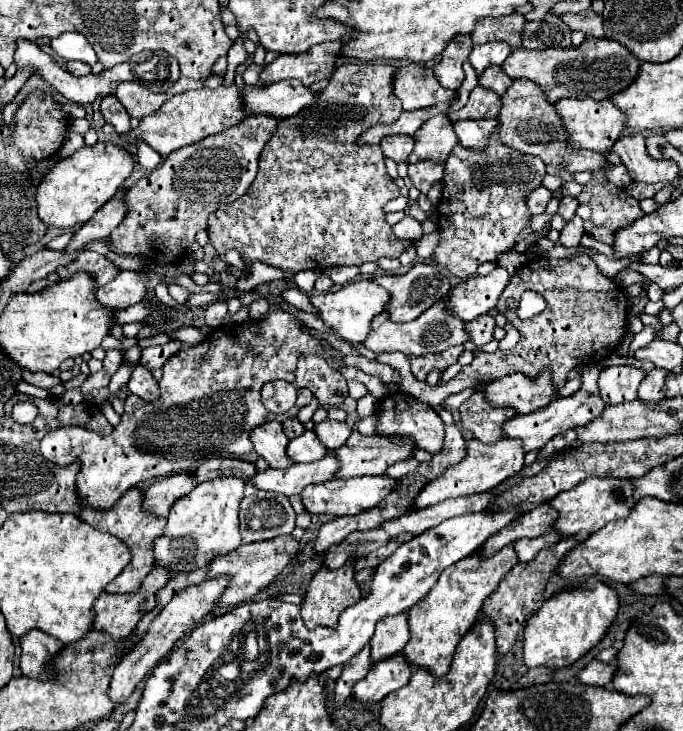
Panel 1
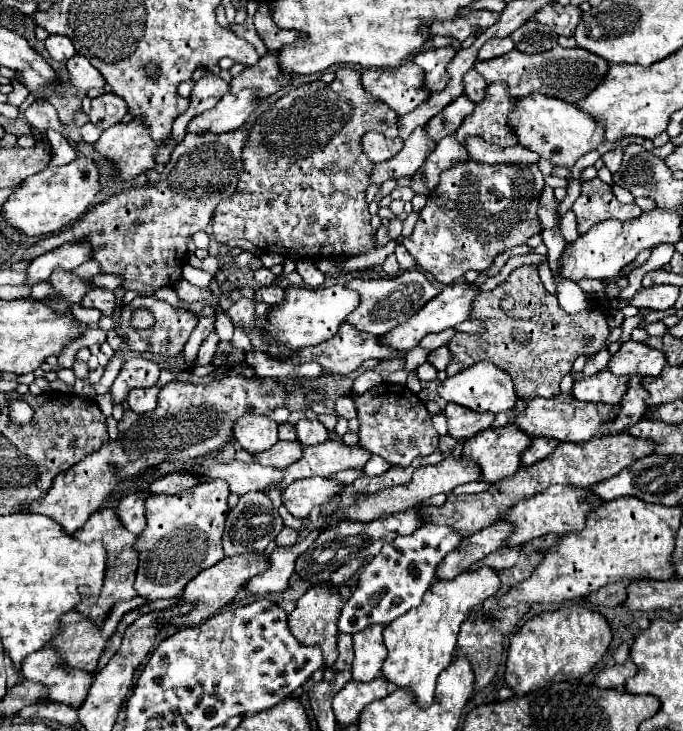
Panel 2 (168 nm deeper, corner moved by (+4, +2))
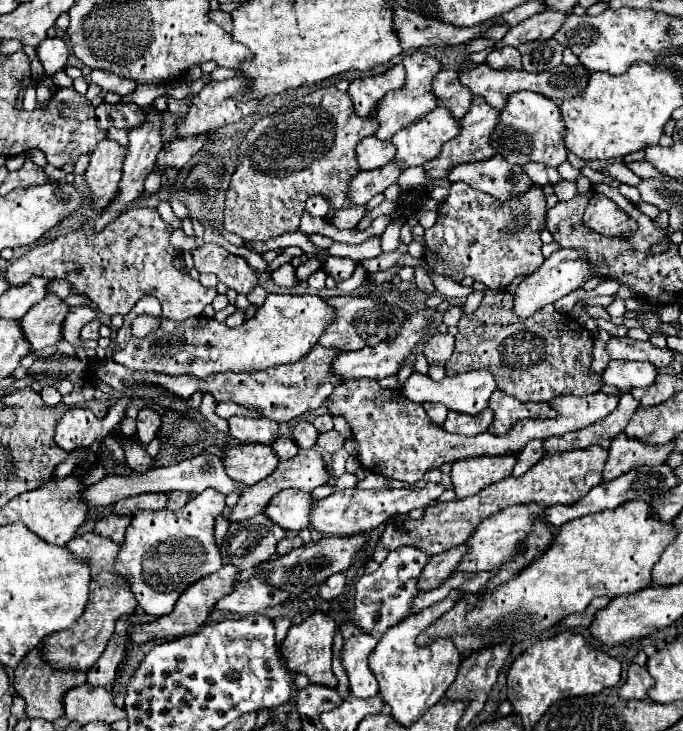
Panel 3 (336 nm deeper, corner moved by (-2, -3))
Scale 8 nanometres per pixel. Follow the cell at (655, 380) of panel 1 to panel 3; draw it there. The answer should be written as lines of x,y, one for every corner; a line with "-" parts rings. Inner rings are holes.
626,392
620,396
618,408
612,414
608,414
604,420
600,420
598,424
590,424
572,434
548,438
548,440
544,440
544,450
546,450
546,454
556,454
556,452
570,452
570,450
584,450
594,444
606,450
610,446
612,438
622,434
622,430
626,428
628,420
632,418
632,414
636,410
638,410
638,400
634,400

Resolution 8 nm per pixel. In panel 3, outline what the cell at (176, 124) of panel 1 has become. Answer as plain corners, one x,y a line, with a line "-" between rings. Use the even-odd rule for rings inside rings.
106,138
96,146
90,156
90,164
84,172
86,186
92,192
92,208
100,212
108,206
108,202
118,194
118,182
122,178
126,148
118,142

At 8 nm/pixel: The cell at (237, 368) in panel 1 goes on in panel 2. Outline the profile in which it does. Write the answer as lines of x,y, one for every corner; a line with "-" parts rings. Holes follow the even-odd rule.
226,371
214,373
214,381
208,385
190,381
170,381
160,387
158,405
146,415
134,415
126,409
122,421
118,421
118,439
106,441
98,451
86,455
80,463
60,473
44,499
28,505
26,511
52,517
62,523
62,529
74,535
86,519
102,505
102,501
116,489
120,481
136,477
160,463
186,463
204,457
224,443
234,439
232,425
252,413
268,415
276,407
286,405
288,389
282,381
252,379
246,375
226,375

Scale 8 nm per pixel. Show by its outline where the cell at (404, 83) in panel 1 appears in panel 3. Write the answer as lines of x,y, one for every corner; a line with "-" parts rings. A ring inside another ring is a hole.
396,64
390,70
366,78
352,80
348,86
348,94
354,104
354,112
358,116
368,116
372,108
384,98
384,92
398,90
404,84
404,66

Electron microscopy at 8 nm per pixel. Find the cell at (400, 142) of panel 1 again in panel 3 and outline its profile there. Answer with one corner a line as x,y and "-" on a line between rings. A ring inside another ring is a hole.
368,136
356,148
358,170
382,168
384,164
394,160
394,154
396,154
396,148
392,146
392,142
382,142
376,136

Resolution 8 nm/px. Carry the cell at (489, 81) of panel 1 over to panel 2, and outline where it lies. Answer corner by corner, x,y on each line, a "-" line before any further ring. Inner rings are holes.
474,67
464,75
464,83
464,95
468,99
474,99
474,103
480,103
486,97
488,83
482,79
482,75
478,75
478,71
474,71

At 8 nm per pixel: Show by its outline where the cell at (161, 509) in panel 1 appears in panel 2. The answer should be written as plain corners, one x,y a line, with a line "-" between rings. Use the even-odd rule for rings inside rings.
136,491
126,495
116,507
116,513
120,515
124,527
132,533
142,533
142,527
146,527
146,507
144,507
146,497
148,493

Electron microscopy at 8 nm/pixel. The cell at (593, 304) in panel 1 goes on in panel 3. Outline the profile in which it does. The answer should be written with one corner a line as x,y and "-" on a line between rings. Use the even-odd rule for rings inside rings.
484,290
482,304
470,316
458,322
456,348
446,364
448,374
470,370
490,370
496,388
520,402
550,402
554,396
574,394
588,396
600,390
602,376
592,372
592,334
570,316
544,306
530,318
516,318
512,312
512,296
504,290

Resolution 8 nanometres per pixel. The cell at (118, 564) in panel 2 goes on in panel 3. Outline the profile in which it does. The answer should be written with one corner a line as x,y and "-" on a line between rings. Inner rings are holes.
92,532
76,536
68,542
66,546
80,562
86,562
90,566
90,592
88,592
88,604
84,608
84,614
76,620
76,624
72,624
72,628
56,632
52,636
46,636
38,650
40,656
46,664
50,664
52,668
64,668
64,670
74,670
74,672
82,672
94,666
94,662
100,658
100,654
104,652
112,632
114,632
114,624
120,616
130,616
136,610
136,600
132,598
130,586
114,574
112,564
116,560
116,554
120,552
120,546
114,544
112,540
104,538
104,536
96,536

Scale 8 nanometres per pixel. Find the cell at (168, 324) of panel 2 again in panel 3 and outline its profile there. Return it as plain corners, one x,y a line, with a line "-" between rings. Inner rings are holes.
268,294
254,318
244,320
240,326
228,328
226,324
196,316
192,320
168,320
162,316
162,306
156,298
144,296
128,316
124,316
122,328
114,336
112,360
130,368
164,374
192,374
206,378
214,372
256,372
280,364
292,364
306,356
318,342
324,328
332,322
332,308
320,296
296,296
296,294
-
148,314
160,318
156,332
136,338
130,330
136,316

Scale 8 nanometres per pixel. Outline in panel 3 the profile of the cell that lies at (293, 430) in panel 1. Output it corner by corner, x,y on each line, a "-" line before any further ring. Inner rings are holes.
278,438
270,446
272,446
272,452
276,452
278,460
290,460
298,452
298,446
290,438

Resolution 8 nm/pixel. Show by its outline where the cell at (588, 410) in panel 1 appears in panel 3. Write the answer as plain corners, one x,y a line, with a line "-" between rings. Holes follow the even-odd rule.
476,456
452,464
450,478
456,498
478,494
484,486
504,480
512,474
516,456

